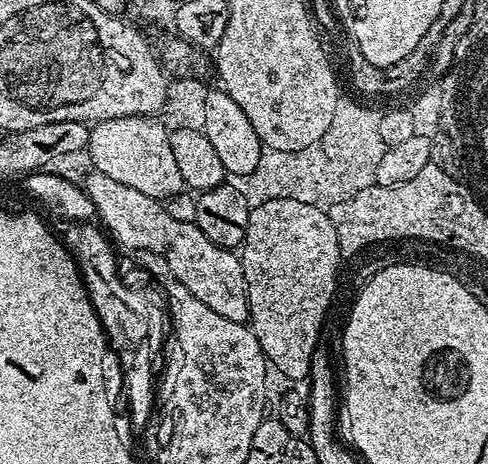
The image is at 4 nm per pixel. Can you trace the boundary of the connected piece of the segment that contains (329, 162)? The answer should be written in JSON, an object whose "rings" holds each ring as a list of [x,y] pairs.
{"rings":[[[340,98],[337,113],[333,113],[333,125],[329,125],[325,137],[300,151],[264,150],[257,169],[238,180],[239,192],[252,208],[274,199],[305,201],[305,205],[324,209],[349,201],[361,189],[376,186],[375,166],[385,150],[382,120],[383,115],[373,108]]]}

